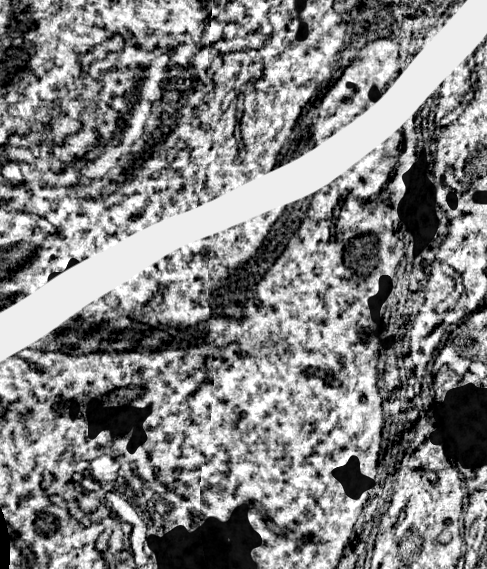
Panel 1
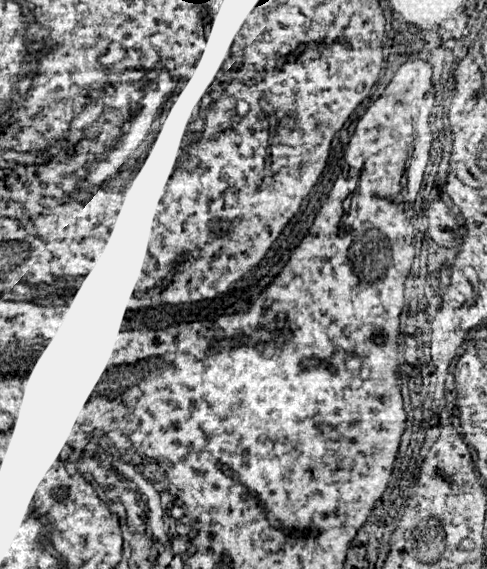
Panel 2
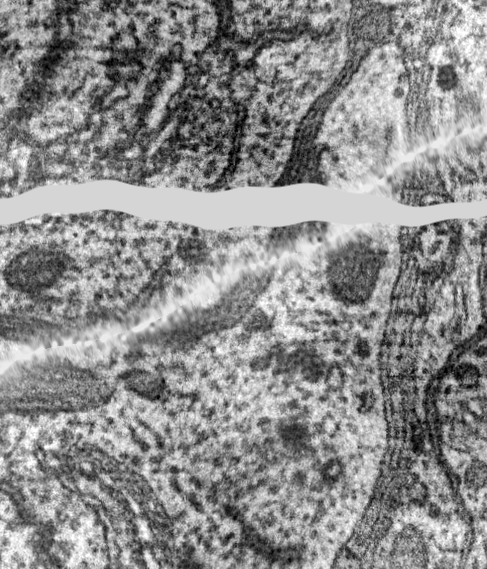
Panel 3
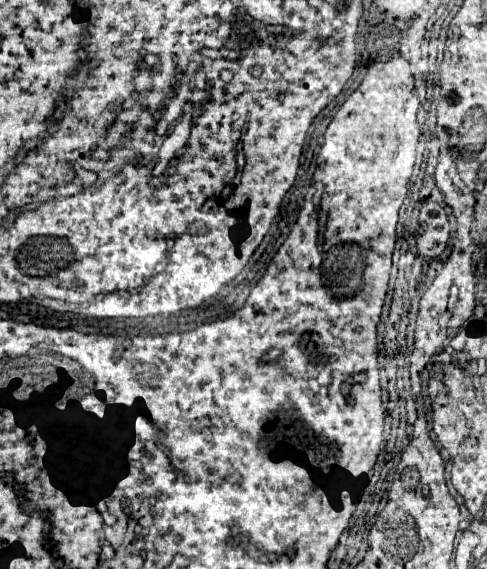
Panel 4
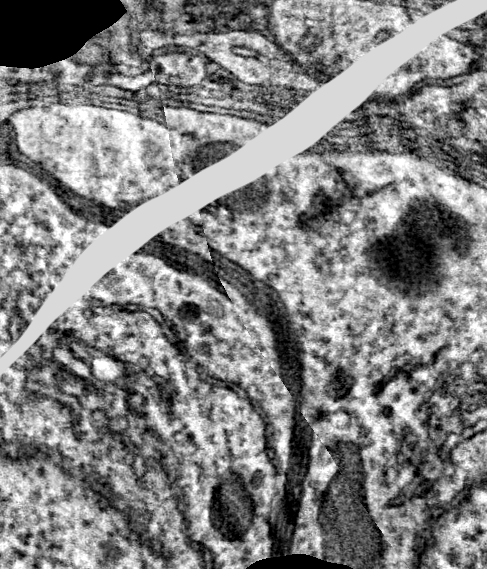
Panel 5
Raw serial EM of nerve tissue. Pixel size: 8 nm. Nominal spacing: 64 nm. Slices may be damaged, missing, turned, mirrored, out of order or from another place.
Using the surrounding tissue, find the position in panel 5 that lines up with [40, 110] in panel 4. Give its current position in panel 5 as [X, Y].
[85, 514]

